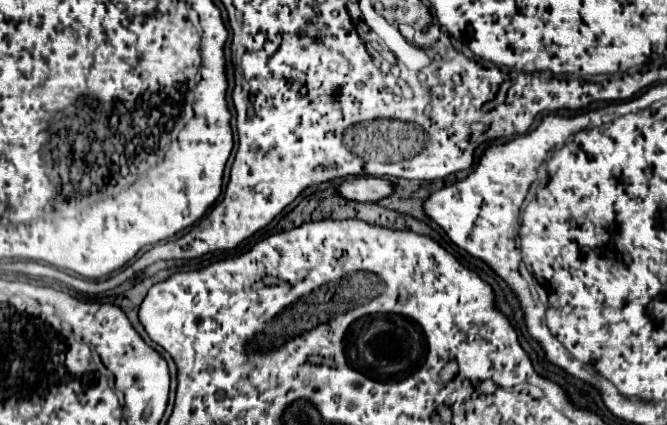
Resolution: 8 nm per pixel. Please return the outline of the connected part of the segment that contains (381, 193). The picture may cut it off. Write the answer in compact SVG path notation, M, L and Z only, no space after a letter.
M352 178L338 184L336 192L346 200L378 202L392 194L392 184L384 178Z

